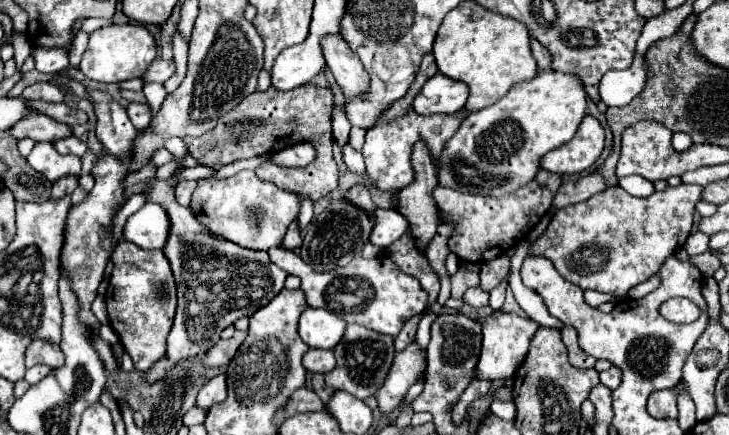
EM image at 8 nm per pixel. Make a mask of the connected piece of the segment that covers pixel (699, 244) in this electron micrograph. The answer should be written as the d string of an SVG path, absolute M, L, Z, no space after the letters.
M695 232L695 234L691 234L689 240L685 242L685 250L687 250L689 256L703 254L703 252L709 248L707 242L709 242L709 236L707 236L707 234L703 234L703 232Z

